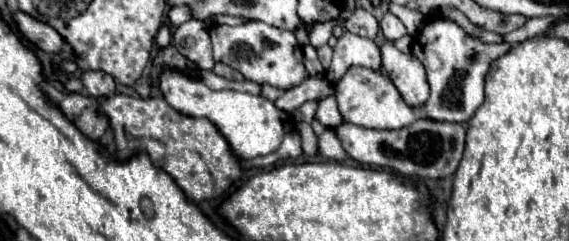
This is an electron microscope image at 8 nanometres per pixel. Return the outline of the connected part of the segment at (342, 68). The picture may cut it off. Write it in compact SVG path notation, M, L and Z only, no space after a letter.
M344 29L342 37L334 47L332 65L326 71L326 79L330 83L336 83L354 65L376 69L376 43Z

